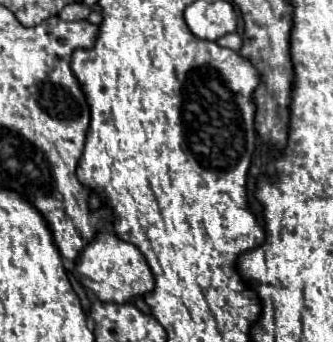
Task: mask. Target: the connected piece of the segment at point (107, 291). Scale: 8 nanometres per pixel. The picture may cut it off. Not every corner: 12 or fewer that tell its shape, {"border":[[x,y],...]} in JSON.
{"border":[[99,236],[75,276],[99,300],[143,298],[155,288],[133,244]]}

